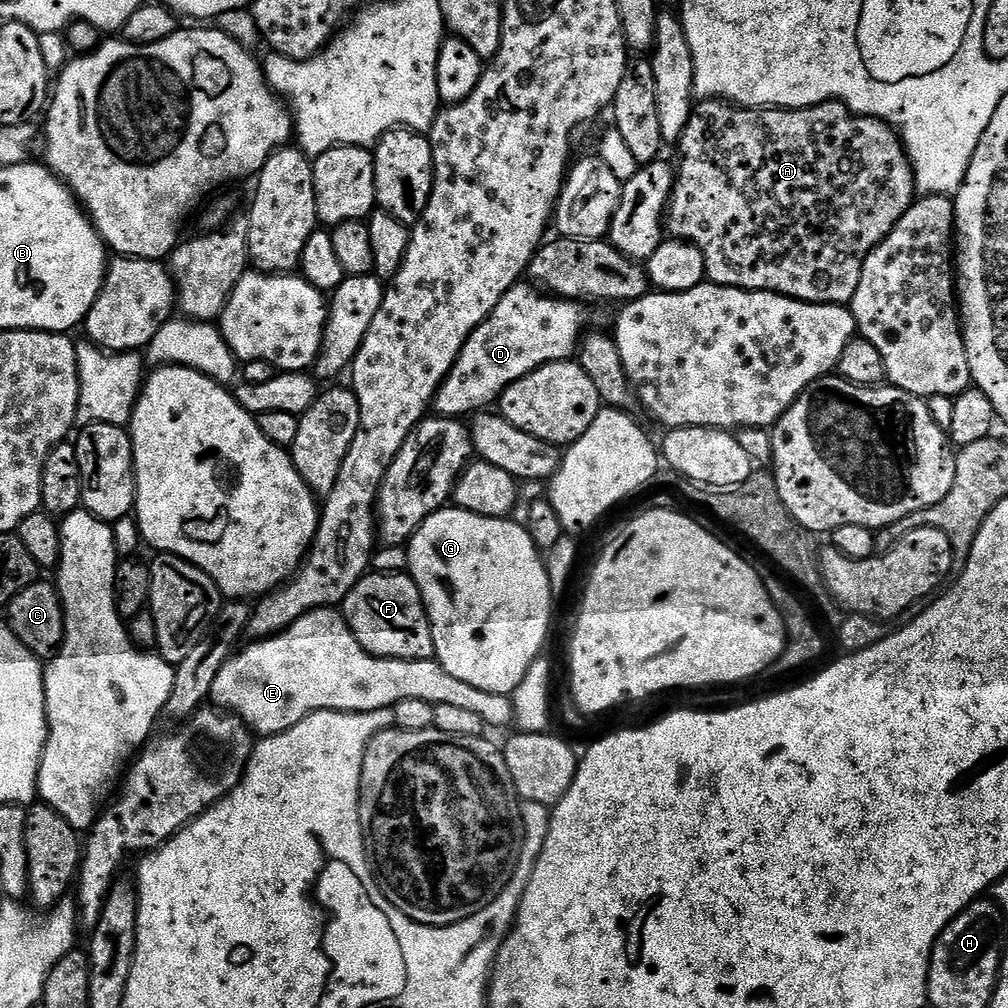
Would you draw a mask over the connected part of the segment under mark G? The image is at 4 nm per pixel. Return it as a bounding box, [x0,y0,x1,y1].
[408,506,554,696]

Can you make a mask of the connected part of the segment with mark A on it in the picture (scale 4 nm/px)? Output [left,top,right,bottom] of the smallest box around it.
[666,100,917,305]

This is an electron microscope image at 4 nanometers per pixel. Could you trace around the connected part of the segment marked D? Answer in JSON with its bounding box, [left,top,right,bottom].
[435,282,589,418]

